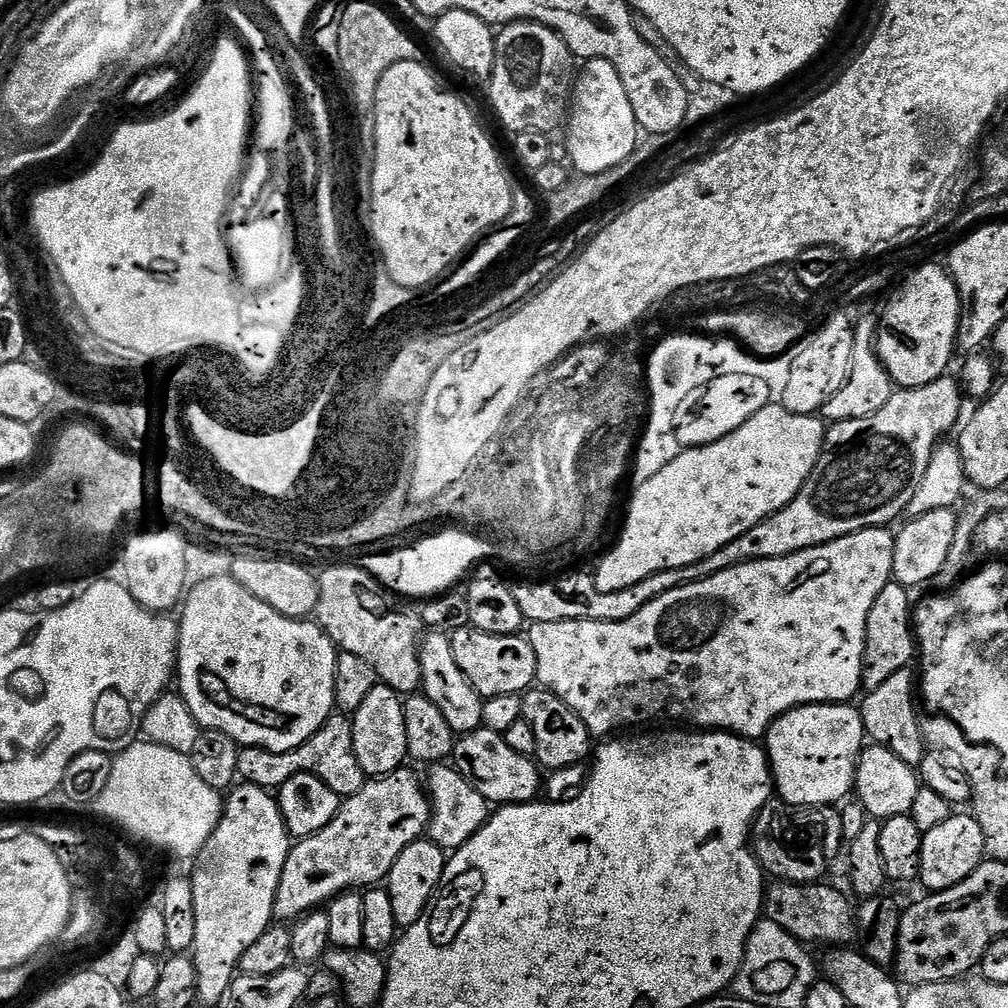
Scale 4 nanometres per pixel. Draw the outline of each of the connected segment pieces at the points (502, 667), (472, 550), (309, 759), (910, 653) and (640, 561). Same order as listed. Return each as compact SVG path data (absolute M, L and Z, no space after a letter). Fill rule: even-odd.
M467 626L451 633L452 649L462 674L470 678L474 690L482 697L514 694L519 696L533 687L536 680L536 659L530 642L523 635L495 636Z
M439 536L437 540L422 543L419 548L410 546L409 552L396 553L395 556L383 556L378 561L374 558L367 559L362 563L362 568L373 581L380 583L381 580L385 584L383 587L389 593L397 592L400 596L428 598L428 590L434 590L434 598L436 598L455 589L455 584L469 575L467 572L474 564L481 565L484 562L482 558L484 550L485 546L476 545L475 541L467 540L467 537ZM443 548L448 548L448 556L440 556Z
M347 715L329 716L328 721L305 744L289 752L268 752L265 748L241 747L237 754L237 777L243 783L265 790L278 790L287 780L303 772L309 772L326 782L326 786L330 786L330 790L334 790L334 794L342 798L358 794L358 790L364 788L366 775L355 757L352 720Z
M890 582L874 598L870 614L866 618L866 646L862 666L861 685L871 690L882 686L891 675L907 669L914 660L914 604L908 601L909 589L903 584Z
M778 402L772 408L768 408L768 412L760 412L760 416L756 416L756 420L752 420L752 424L748 424L748 428L740 428L740 432L736 432L736 436L732 436L732 440L724 440L724 444L716 444L716 448L704 448L704 452L688 452L688 456L680 456L680 460L676 460L676 464L672 464L672 468L668 468L668 472L660 472L660 476L656 476L656 480L652 480L652 484L644 484L644 488L640 488L640 496L630 496L627 501L628 517L624 520L620 541L601 558L600 565L597 566L596 572L594 571L596 588L603 592L626 590L626 586L634 586L634 582L642 582L642 578L650 578L650 574L658 574L662 570L685 568L694 562L705 560L710 554L722 550L722 546L734 542L734 538L746 534L751 528L761 524L766 517L785 508L796 497L798 490L802 490L806 478L810 478L824 445L825 431L825 421L819 415L794 414Z

